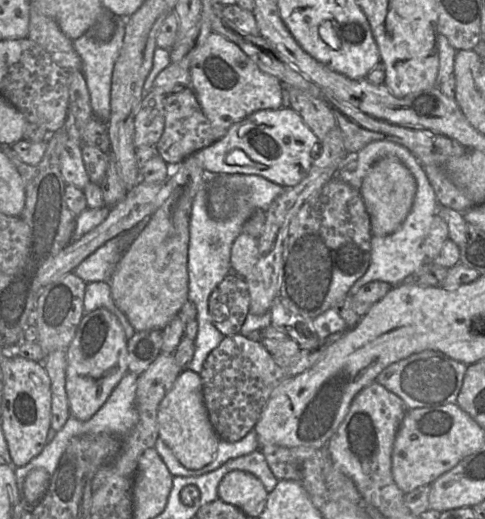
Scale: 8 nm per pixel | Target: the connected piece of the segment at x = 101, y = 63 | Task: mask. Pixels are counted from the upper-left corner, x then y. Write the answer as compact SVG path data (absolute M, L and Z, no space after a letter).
M116 19L116 29L108 42L98 42L84 34L73 41L82 61L81 72L90 94L94 117L107 124L110 118L112 73L125 34L125 19Z

